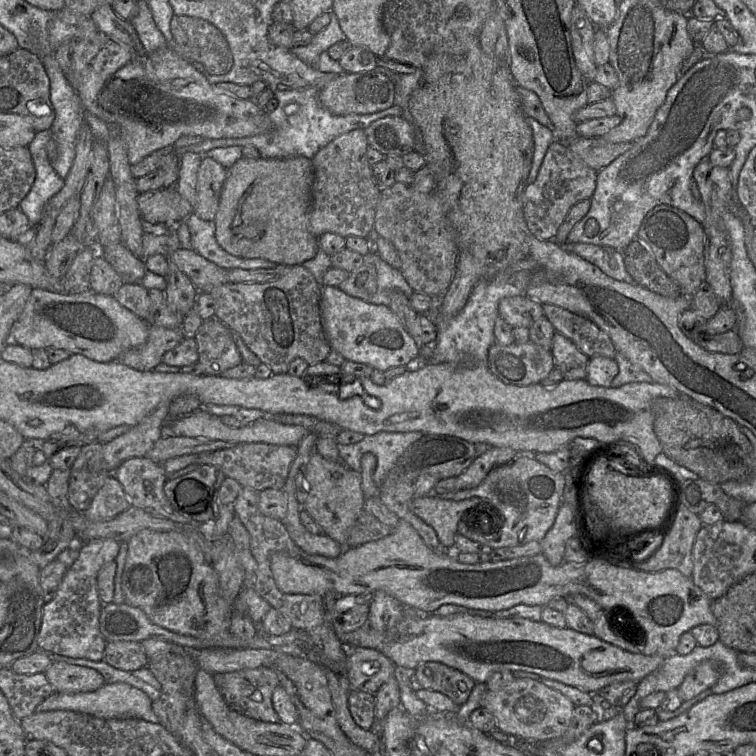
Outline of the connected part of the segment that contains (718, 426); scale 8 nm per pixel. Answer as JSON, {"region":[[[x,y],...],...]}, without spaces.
{"region":[[[681,395],[675,398],[657,398],[652,403],[652,414],[653,429],[660,442],[662,452],[676,464],[696,473],[699,478],[721,485],[729,480],[747,481],[754,476],[753,446],[741,431],[741,426],[732,419],[709,406]]]}

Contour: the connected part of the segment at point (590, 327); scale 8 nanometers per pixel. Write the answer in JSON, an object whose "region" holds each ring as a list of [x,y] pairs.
{"region":[[[542,304],[547,319],[556,332],[572,340],[589,357],[614,359],[617,350],[610,336],[591,320],[552,304]]]}

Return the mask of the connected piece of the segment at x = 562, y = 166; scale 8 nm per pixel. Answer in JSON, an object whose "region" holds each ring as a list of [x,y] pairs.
{"region":[[[554,140],[548,147],[537,179],[523,191],[524,218],[530,234],[541,240],[555,240],[568,212],[576,203],[591,199],[597,172],[576,157],[565,142]]]}

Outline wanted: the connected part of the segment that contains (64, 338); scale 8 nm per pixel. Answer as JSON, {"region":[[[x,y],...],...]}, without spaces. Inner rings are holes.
{"region":[[[35,288],[12,326],[10,342],[31,350],[58,348],[97,362],[111,362],[125,351],[142,346],[148,339],[149,327],[147,321],[123,307],[113,295],[91,291],[68,295]]]}

